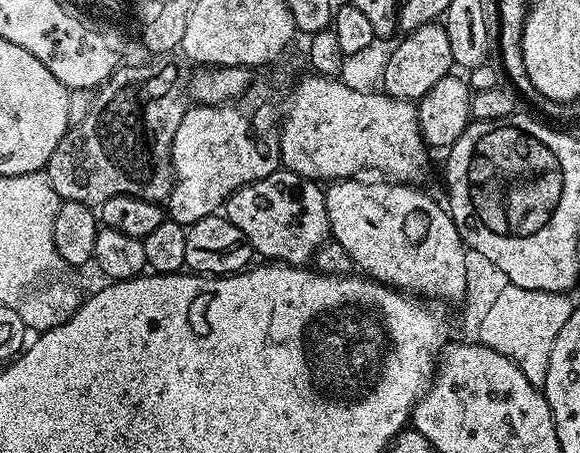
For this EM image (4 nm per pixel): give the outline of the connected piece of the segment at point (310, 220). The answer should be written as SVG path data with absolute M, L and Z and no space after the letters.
M276 169L269 177L237 189L227 198L225 214L249 237L256 256L288 265L310 264L331 234L324 188L316 180L286 169Z

